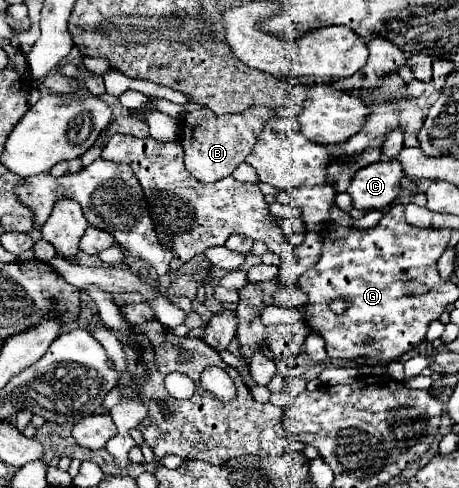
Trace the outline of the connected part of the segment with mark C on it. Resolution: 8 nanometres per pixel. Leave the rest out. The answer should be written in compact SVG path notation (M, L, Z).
M398 160L374 162L360 168L350 180L348 194L358 210L380 210L392 204L400 192L400 180L404 178L402 164Z

